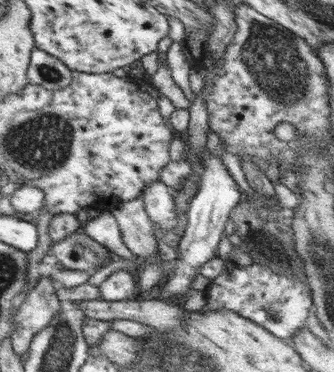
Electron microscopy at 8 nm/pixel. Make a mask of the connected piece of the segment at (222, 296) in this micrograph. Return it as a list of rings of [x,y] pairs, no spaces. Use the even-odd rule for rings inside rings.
[[[229,258],[224,259],[220,274],[210,279],[206,294],[204,311],[218,311],[218,309],[234,311],[286,342],[298,336],[301,330],[307,329],[308,314],[314,309],[311,289],[297,277],[274,273],[264,265],[256,263],[245,267],[238,266]]]

